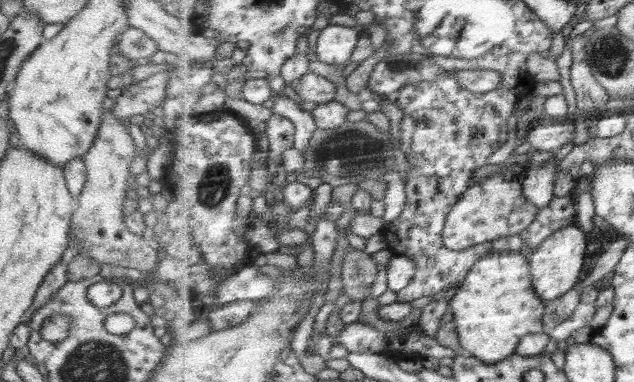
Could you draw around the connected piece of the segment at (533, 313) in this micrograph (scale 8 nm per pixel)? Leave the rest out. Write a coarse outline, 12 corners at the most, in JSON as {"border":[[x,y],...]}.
{"border":[[482,258],[451,299],[461,346],[487,363],[547,332],[531,258]]}

